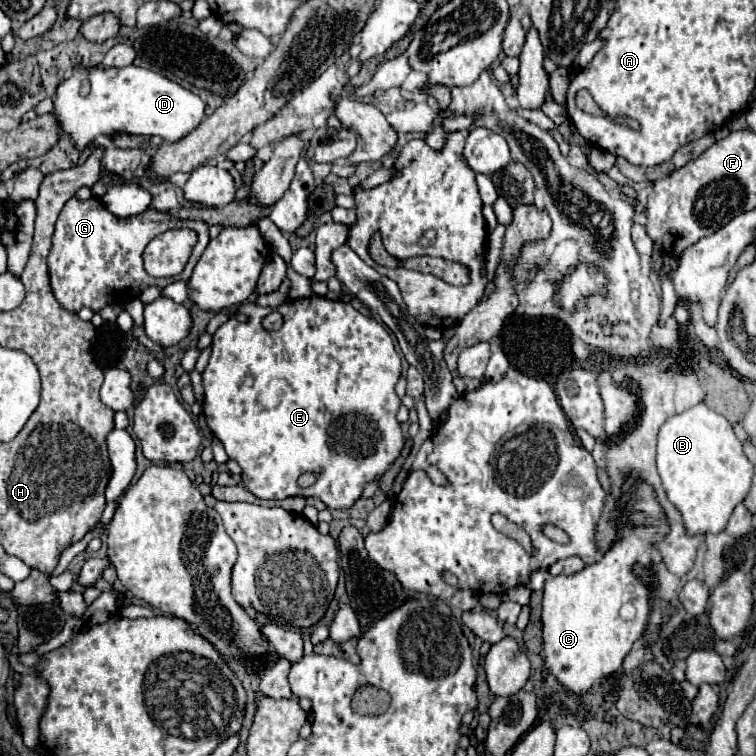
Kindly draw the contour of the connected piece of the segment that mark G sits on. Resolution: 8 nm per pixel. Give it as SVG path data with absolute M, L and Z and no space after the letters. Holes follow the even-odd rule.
M72 196L62 208L52 236L52 248L48 254L50 286L58 304L72 314L76 314L84 306L92 312L100 312L108 304L128 304L138 298L148 286L164 288L172 282L188 280L198 258L206 250L208 240L208 224L204 224L202 220L178 220L168 212L160 212L152 206L142 214L118 218L104 206L100 198L92 196L88 200L78 200L76 196ZM170 228L192 228L198 232L198 242L180 276L152 278L142 266L142 250L158 232L166 232Z

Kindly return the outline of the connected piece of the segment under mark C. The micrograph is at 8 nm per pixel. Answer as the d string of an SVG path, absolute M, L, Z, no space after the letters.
M632 478L624 484L624 496L620 500L620 508L628 510L630 514L622 520L622 538L614 542L610 552L604 554L604 558L596 564L584 566L576 574L558 574L546 580L544 586L544 600L542 600L542 658L544 666L560 680L562 686L576 694L586 694L594 686L602 686L614 672L622 668L624 658L628 656L632 644L642 636L646 622L648 622L648 612L650 612L650 586L644 584L634 572L632 566L636 562L650 566L650 550L656 540L660 540L668 532L666 518L662 514L662 508L652 492L652 488L638 480Z

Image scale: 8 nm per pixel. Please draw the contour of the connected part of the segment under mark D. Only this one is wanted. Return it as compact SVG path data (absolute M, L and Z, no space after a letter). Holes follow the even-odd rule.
M126 66L126 68L76 68L74 76L66 86L58 86L54 98L54 114L64 132L74 138L76 148L86 148L94 144L96 136L112 136L114 132L160 136L164 140L176 142L190 134L202 120L204 108L200 96L182 88L180 84L152 72L148 68ZM88 80L92 90L88 96L80 96L80 84Z

